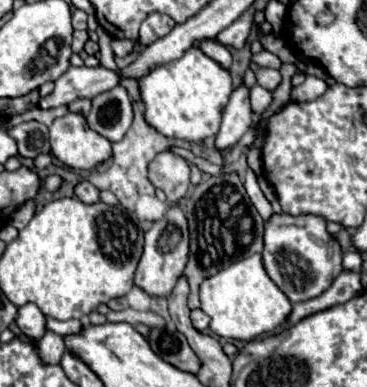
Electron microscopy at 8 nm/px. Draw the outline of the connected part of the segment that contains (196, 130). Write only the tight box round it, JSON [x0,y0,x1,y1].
[139,48,233,142]

